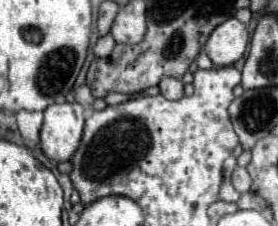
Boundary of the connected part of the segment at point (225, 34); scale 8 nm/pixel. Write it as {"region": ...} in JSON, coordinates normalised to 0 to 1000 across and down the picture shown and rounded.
{"region":[[[824,75],[788,119],[766,128],[737,190],[737,235],[752,243],[766,288],[809,296],[838,288],[874,252],[888,190],[896,190],[888,119],[853,75]]]}

